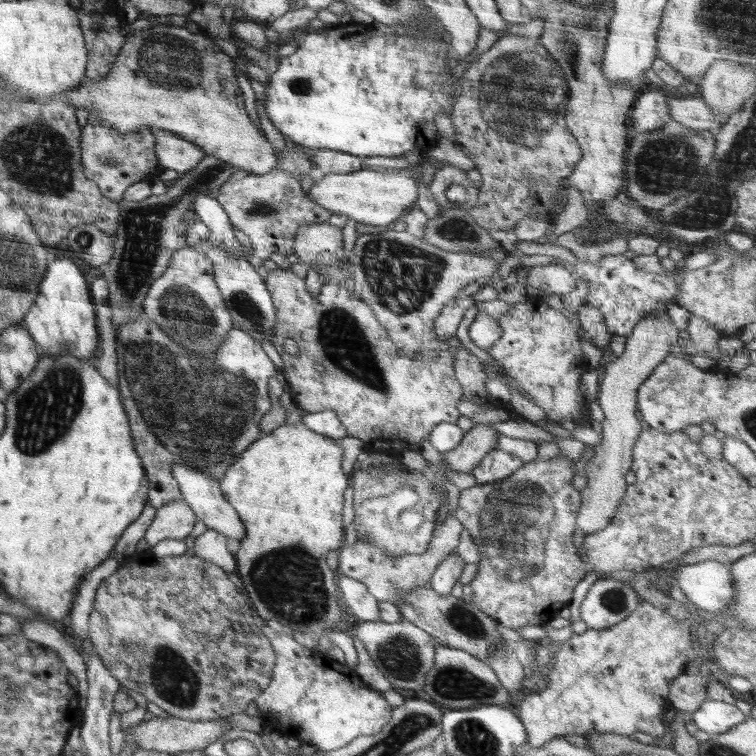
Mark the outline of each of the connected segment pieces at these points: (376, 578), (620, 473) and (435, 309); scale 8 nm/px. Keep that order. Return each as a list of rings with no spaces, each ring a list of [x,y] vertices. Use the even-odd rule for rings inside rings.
[[[450,512],[442,520],[442,524],[436,523],[428,548],[422,554],[413,555],[389,555],[382,547],[358,539],[354,544],[345,544],[340,548],[337,575],[349,576],[363,582],[378,601],[390,601],[399,605],[403,603],[401,598],[406,593],[429,582],[441,560],[457,547],[462,531],[464,527]]]
[[[660,308],[660,310],[656,310],[652,316],[646,316],[644,320],[640,320],[639,324],[636,324],[632,334],[626,339],[625,350],[622,355],[614,357],[606,366],[604,380],[602,380],[602,384],[600,384],[600,392],[596,400],[601,404],[605,416],[602,422],[603,439],[601,440],[601,444],[592,446],[594,449],[594,456],[586,462],[585,472],[578,472],[578,474],[585,474],[586,480],[588,480],[588,485],[581,492],[581,505],[577,512],[576,520],[577,529],[586,534],[604,530],[604,528],[608,526],[608,522],[612,520],[620,499],[624,496],[625,490],[627,489],[624,475],[631,467],[632,447],[636,444],[636,439],[643,430],[642,425],[640,425],[636,417],[638,388],[648,379],[648,376],[651,376],[651,372],[654,368],[669,355],[670,346],[675,344],[679,338],[678,332],[679,329],[672,324],[672,320],[670,320],[666,308]]]
[[[394,229],[390,232],[360,234],[350,256],[354,294],[368,304],[389,339],[402,346],[405,353],[411,357],[424,350],[454,353],[455,380],[462,390],[462,396],[480,406],[476,412],[488,408],[505,408],[510,413],[515,411],[511,408],[510,402],[498,401],[488,394],[485,384],[489,379],[484,372],[482,360],[473,351],[462,347],[456,336],[447,340],[437,340],[432,332],[432,326],[410,326],[410,322],[432,324],[434,318],[440,315],[442,308],[449,300],[458,296],[462,288],[482,277],[496,275],[507,255],[502,247],[494,252],[486,252],[482,256],[468,252],[446,252],[426,243],[425,240],[420,240],[406,230]]]

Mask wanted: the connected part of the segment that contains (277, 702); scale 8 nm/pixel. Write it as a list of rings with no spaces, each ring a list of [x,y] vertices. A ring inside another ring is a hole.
[[[264,626],[262,632],[271,642],[275,652],[275,667],[268,688],[253,701],[266,721],[266,726],[276,729],[284,738],[294,738],[319,750],[344,748],[360,736],[378,734],[390,721],[392,707],[383,695],[364,684],[352,682],[348,676],[316,664],[313,649],[297,642],[289,631],[278,632]]]

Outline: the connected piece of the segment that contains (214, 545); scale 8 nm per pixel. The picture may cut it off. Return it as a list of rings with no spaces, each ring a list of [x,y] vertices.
[[[207,529],[195,538],[194,552],[200,558],[211,560],[227,573],[236,571],[235,555],[226,547],[227,536],[214,529]]]

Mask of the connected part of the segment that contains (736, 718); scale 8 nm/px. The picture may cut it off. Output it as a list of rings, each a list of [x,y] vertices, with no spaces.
[[[706,700],[692,713],[698,729],[711,735],[718,735],[747,720],[736,705],[722,700]]]

